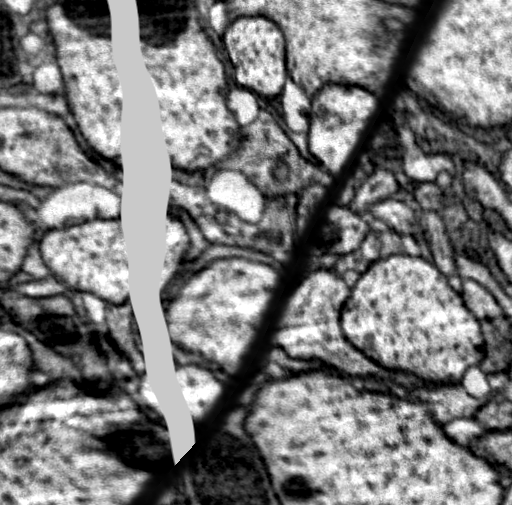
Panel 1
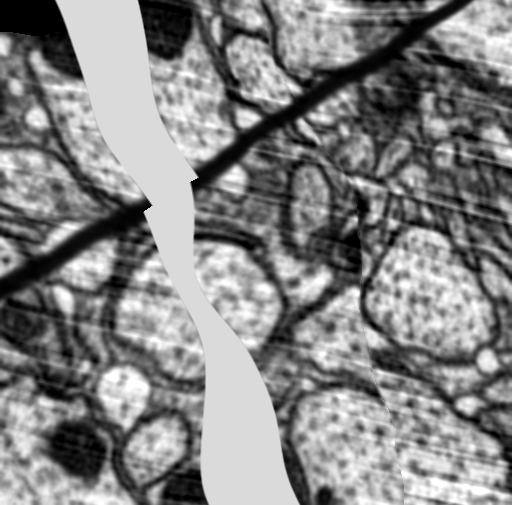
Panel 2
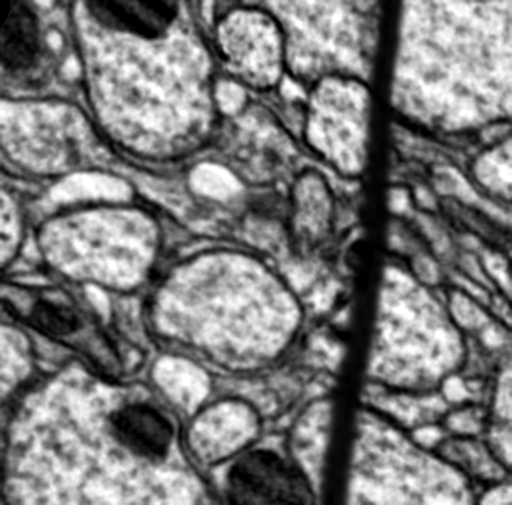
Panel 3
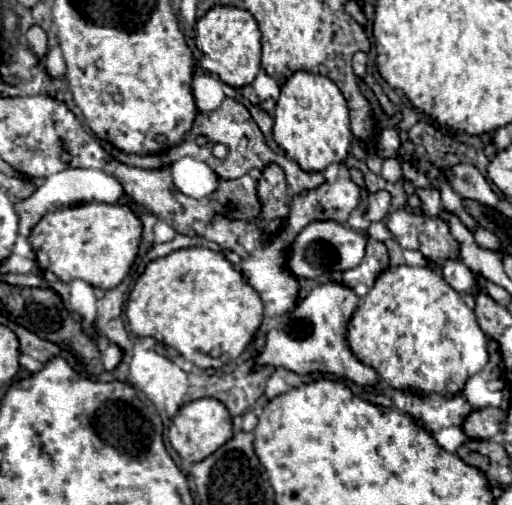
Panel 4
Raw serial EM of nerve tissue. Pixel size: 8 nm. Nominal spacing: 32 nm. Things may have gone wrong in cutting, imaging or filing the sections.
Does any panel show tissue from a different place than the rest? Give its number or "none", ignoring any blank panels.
none

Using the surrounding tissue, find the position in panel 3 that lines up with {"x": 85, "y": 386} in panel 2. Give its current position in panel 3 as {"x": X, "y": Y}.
{"x": 140, "y": 375}

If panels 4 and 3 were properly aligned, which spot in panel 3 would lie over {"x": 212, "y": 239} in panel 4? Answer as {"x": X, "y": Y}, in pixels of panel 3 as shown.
{"x": 242, "y": 242}

